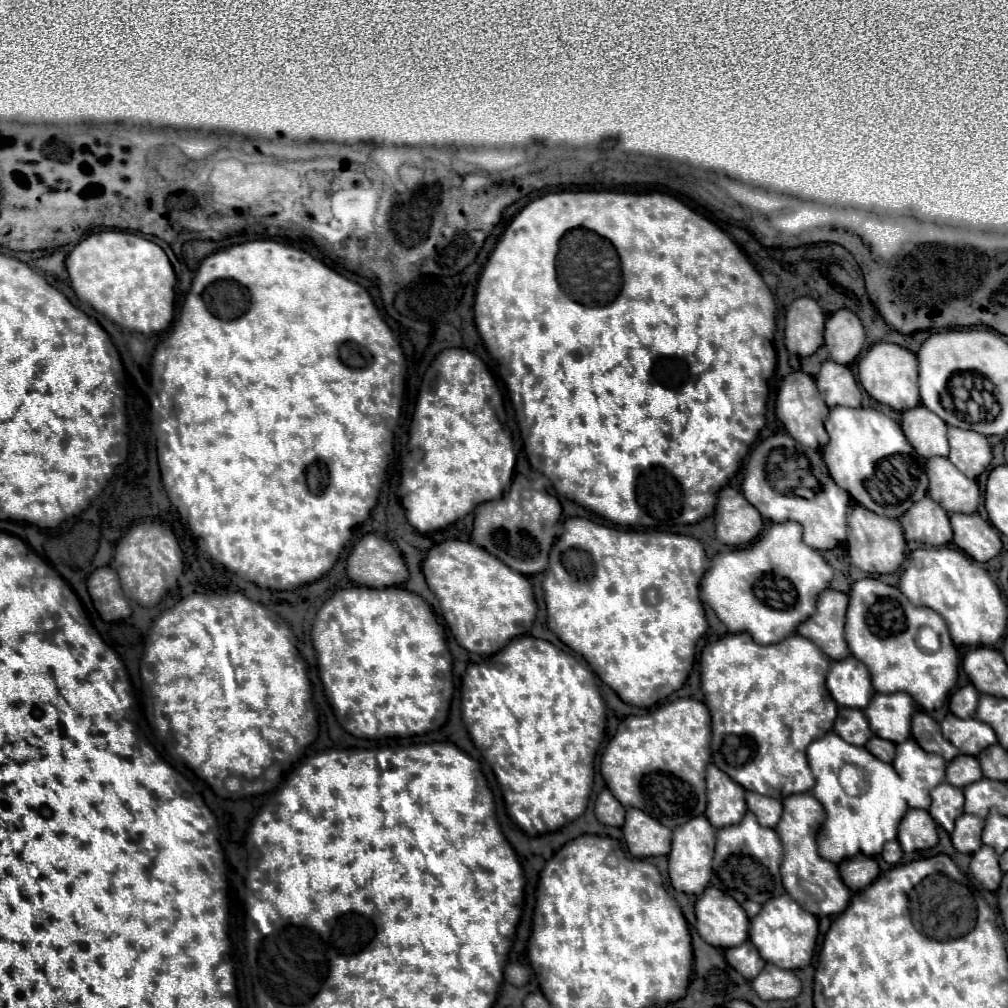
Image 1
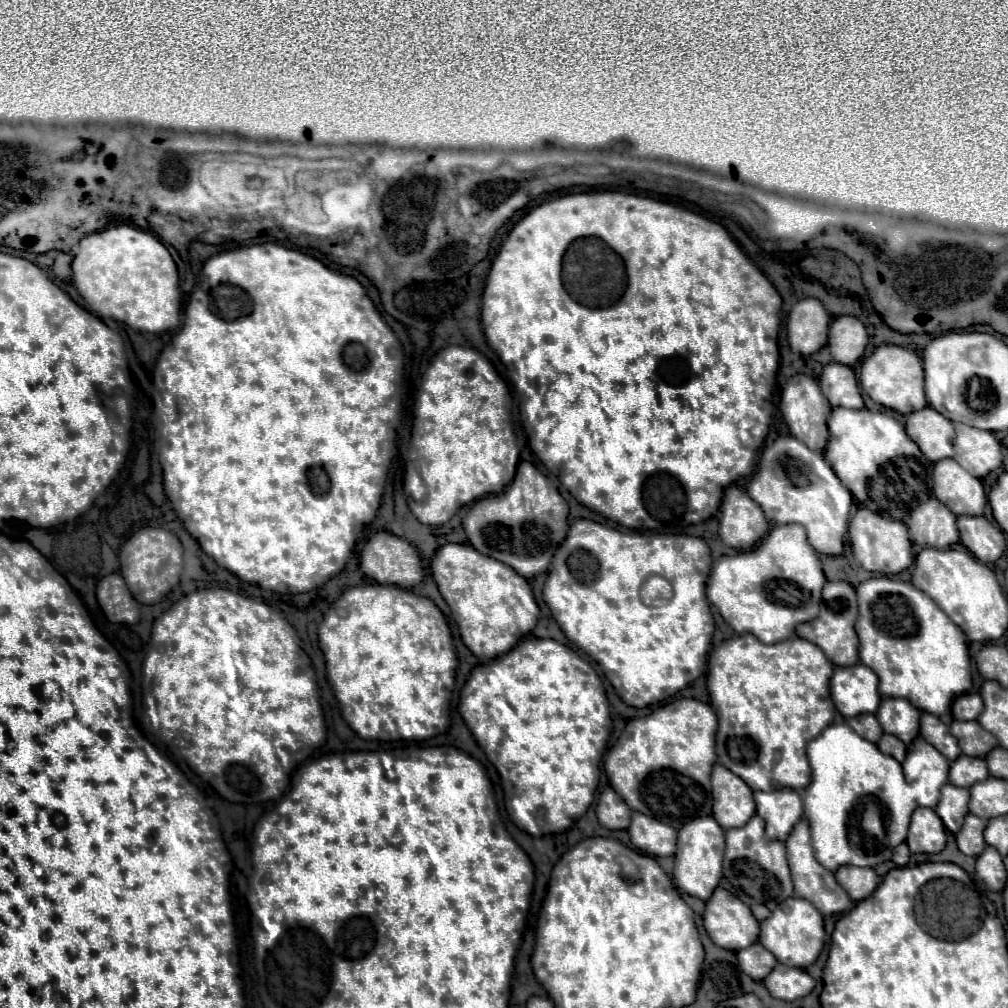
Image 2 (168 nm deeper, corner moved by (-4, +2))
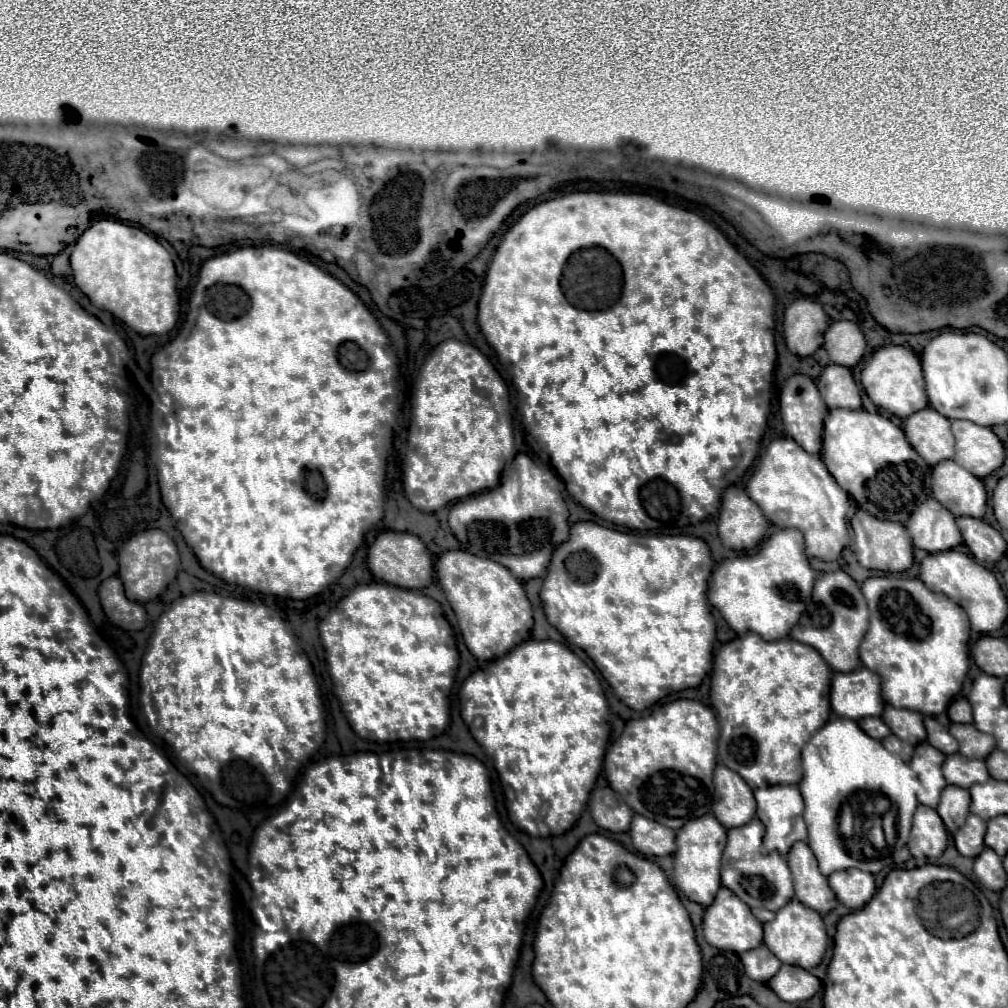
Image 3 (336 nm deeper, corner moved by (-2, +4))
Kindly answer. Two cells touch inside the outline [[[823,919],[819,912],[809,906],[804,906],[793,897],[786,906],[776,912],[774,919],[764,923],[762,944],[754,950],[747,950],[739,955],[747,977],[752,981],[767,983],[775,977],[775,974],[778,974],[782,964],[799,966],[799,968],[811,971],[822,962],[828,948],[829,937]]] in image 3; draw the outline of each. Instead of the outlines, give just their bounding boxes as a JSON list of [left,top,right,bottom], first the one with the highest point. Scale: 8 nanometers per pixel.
[[762,897,829,971],[739,944,782,983]]

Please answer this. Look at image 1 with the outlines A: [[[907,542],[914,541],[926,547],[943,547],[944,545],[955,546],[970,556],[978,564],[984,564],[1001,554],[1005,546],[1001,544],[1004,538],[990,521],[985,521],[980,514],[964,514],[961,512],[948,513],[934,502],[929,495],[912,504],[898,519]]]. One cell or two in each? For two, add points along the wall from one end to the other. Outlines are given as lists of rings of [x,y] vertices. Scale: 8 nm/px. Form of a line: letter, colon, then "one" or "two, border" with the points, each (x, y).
A: two, border (949, 513), (948, 520), (952, 532), (952, 543)

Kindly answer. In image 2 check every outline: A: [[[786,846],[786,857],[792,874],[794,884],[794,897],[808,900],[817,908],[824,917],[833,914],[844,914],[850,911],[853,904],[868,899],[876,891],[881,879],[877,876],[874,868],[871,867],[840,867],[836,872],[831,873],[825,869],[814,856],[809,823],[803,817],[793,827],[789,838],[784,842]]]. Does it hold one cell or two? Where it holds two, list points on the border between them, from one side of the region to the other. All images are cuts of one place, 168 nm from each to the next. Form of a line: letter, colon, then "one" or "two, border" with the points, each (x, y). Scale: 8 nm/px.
A: two, border (834, 873), (834, 879), (853, 903)

